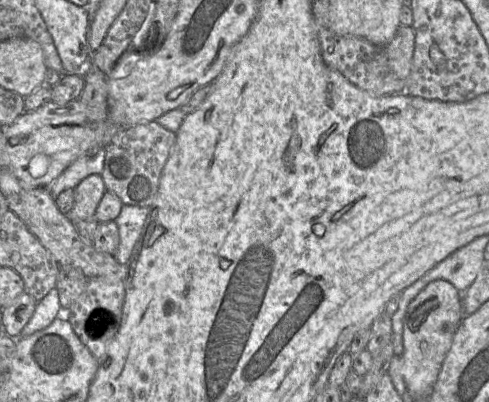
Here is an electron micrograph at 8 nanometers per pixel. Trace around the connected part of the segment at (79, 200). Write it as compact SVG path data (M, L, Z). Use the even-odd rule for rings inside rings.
M92 174L84 178L74 189L74 205L68 214L65 214L76 226L81 221L94 218L96 208L106 192L101 175Z

